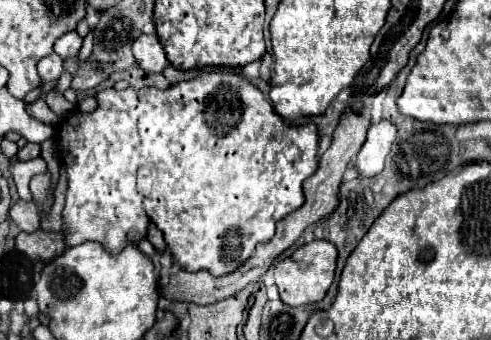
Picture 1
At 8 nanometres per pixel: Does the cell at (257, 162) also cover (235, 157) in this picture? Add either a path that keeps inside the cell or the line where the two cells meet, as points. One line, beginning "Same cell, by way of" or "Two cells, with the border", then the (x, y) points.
Same cell, by way of (245, 166)

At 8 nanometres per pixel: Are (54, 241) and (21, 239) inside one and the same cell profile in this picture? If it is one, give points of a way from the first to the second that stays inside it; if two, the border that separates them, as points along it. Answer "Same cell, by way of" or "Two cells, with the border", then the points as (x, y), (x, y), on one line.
Same cell, by way of (37, 239)

